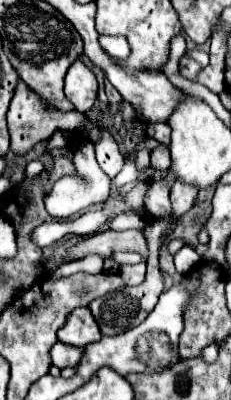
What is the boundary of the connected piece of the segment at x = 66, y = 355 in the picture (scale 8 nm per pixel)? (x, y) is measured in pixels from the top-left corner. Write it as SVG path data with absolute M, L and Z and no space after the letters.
M56 343L52 349L50 349L50 361L54 367L58 369L66 369L66 367L76 367L76 363L80 361L82 357L82 351L80 347L68 347L64 343Z

